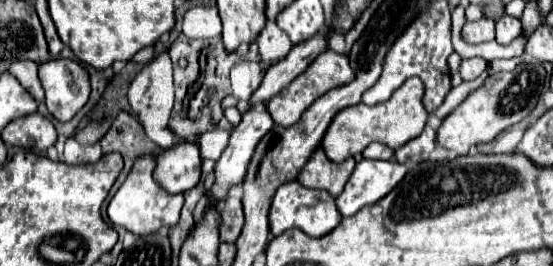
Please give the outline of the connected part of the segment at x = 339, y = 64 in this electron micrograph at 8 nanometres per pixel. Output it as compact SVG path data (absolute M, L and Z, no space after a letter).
M325 50L325 52L321 52L321 56L317 56L309 64L309 68L301 76L297 76L277 96L269 98L265 102L265 108L267 108L267 112L269 112L269 116L273 118L275 124L279 124L279 126L293 126L301 118L301 114L309 108L309 104L313 104L319 96L323 96L331 88L341 86L341 84L347 84L349 80L353 80L353 70L349 66L349 60L343 54L337 54L333 50Z

